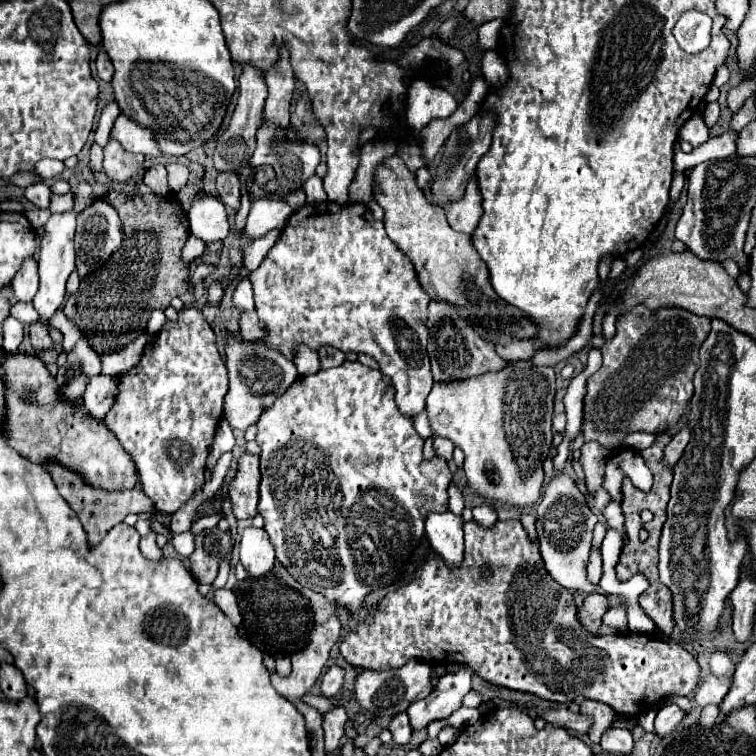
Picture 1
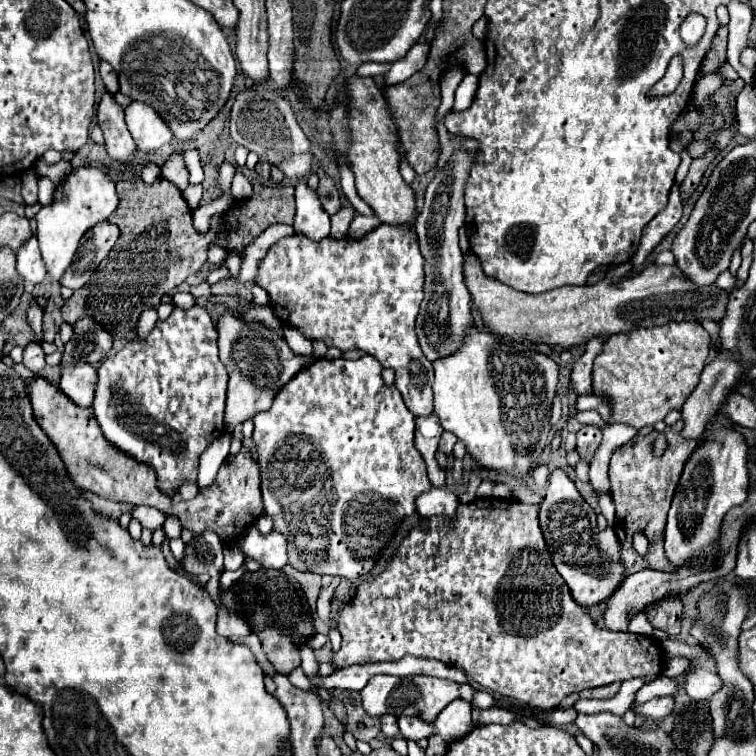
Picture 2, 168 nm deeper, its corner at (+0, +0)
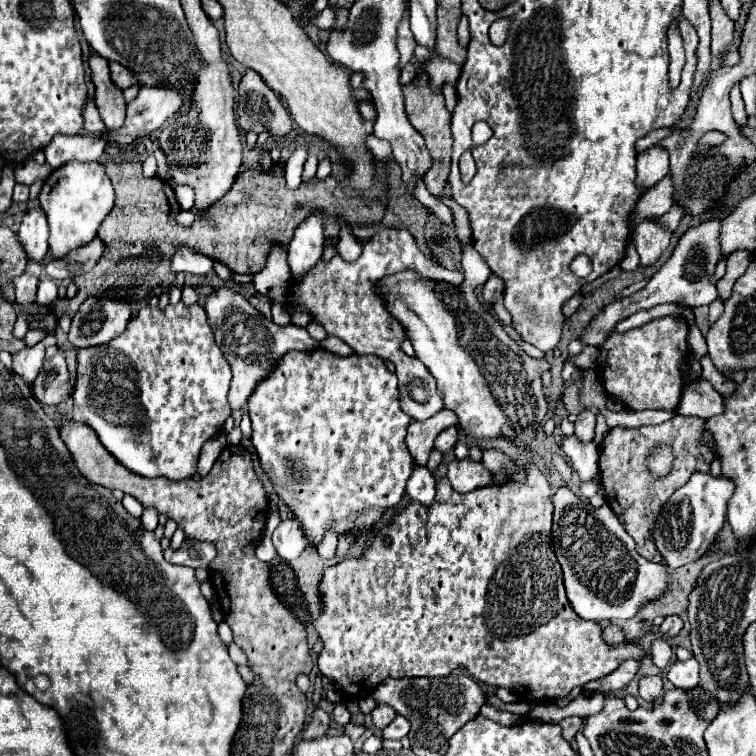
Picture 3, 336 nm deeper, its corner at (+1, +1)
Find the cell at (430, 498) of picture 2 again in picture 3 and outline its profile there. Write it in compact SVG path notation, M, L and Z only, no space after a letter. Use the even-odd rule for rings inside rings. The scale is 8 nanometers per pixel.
M416 465L416 469L412 469L412 477L408 479L406 493L414 501L420 501L422 505L430 505L436 495L436 479L426 467Z

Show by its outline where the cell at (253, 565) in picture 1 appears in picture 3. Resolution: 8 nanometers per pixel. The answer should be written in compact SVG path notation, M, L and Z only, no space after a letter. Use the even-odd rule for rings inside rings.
M296 519L282 521L274 531L274 547L276 547L278 555L286 561L296 559L308 545L310 543L304 535L304 529Z

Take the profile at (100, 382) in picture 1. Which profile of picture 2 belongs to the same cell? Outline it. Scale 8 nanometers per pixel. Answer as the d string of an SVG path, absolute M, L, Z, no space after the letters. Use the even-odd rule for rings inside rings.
M91 364L61 370L59 388L81 408L93 406L93 390L97 382L97 368Z

